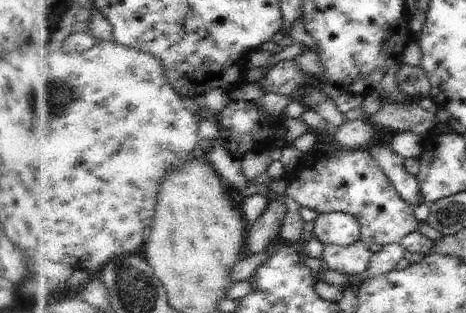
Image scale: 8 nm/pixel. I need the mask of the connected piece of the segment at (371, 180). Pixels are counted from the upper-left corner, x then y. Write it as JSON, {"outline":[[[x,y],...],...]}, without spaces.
{"outline":[[[340,149],[336,157],[311,159],[307,154],[302,162],[300,172],[294,174],[294,182],[289,184],[286,197],[296,200],[302,207],[318,210],[320,213],[334,213],[341,211],[353,215],[363,227],[363,242],[369,246],[376,242],[383,247],[393,243],[402,243],[408,236],[419,230],[420,224],[416,218],[418,205],[409,204],[396,189],[388,174],[382,169],[380,162],[371,154],[370,150]]]}

